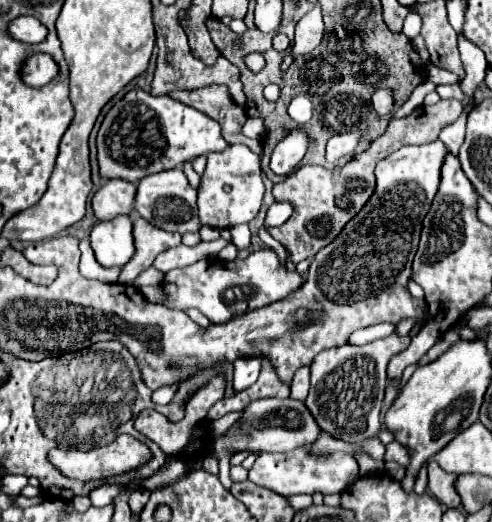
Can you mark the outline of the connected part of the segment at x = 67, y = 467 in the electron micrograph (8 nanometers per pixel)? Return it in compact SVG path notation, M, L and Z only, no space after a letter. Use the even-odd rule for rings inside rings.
M120 434L110 445L106 447L100 447L100 449L92 449L88 453L82 453L82 451L66 451L66 449L52 449L48 453L48 461L66 477L70 479L80 479L80 481L92 481L92 479L110 479L110 477L116 477L116 475L124 475L124 473L130 473L130 471L136 471L140 469L140 465L146 465L148 459L150 459L150 449L138 441L138 439L132 439L129 434Z

